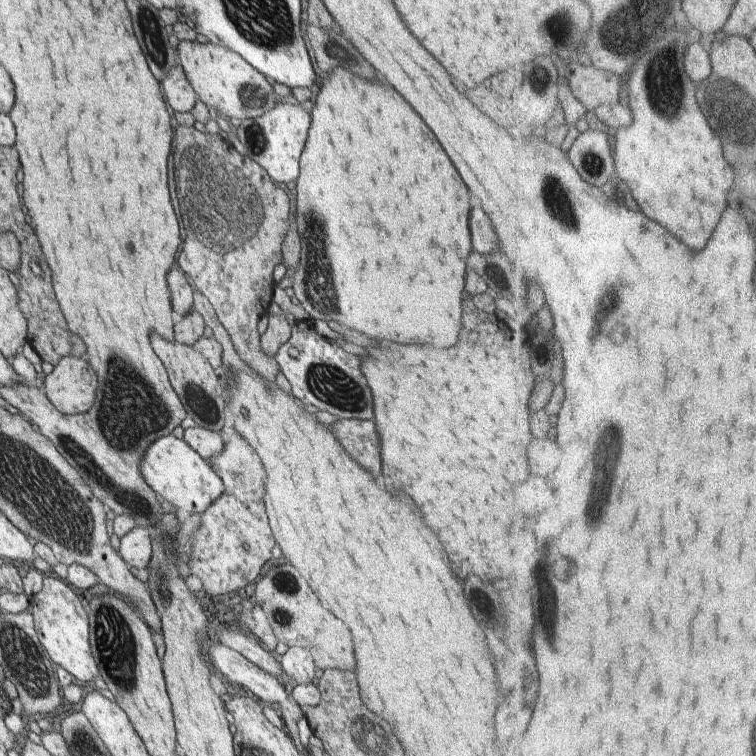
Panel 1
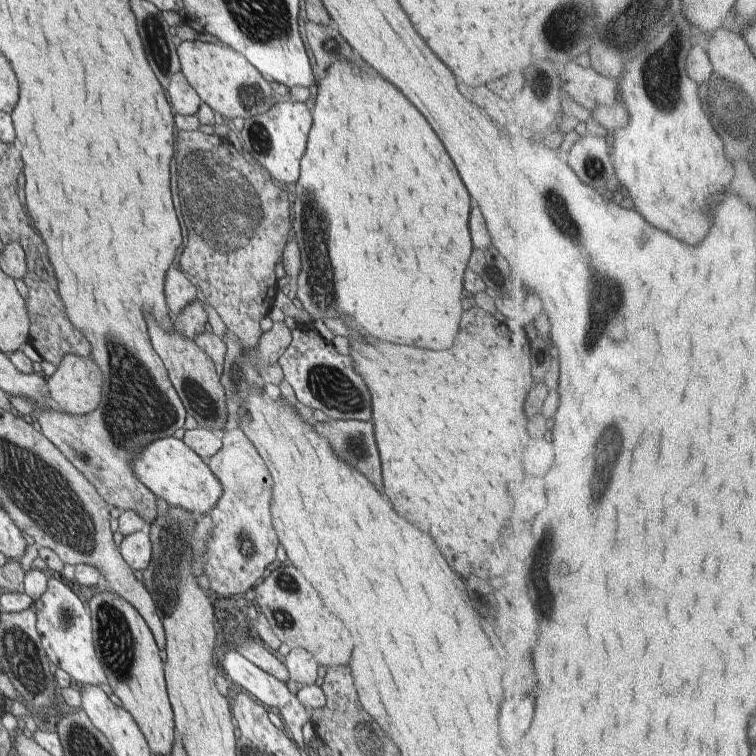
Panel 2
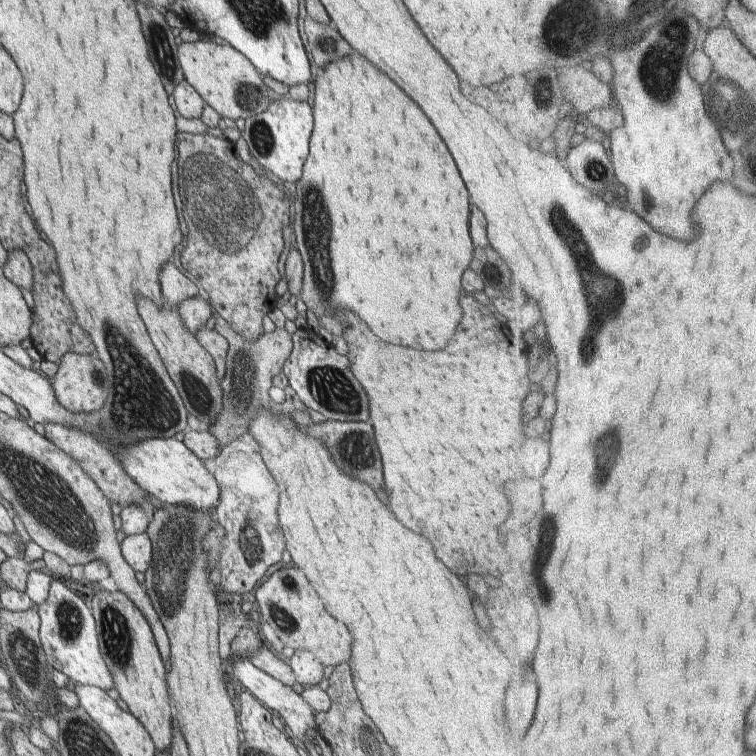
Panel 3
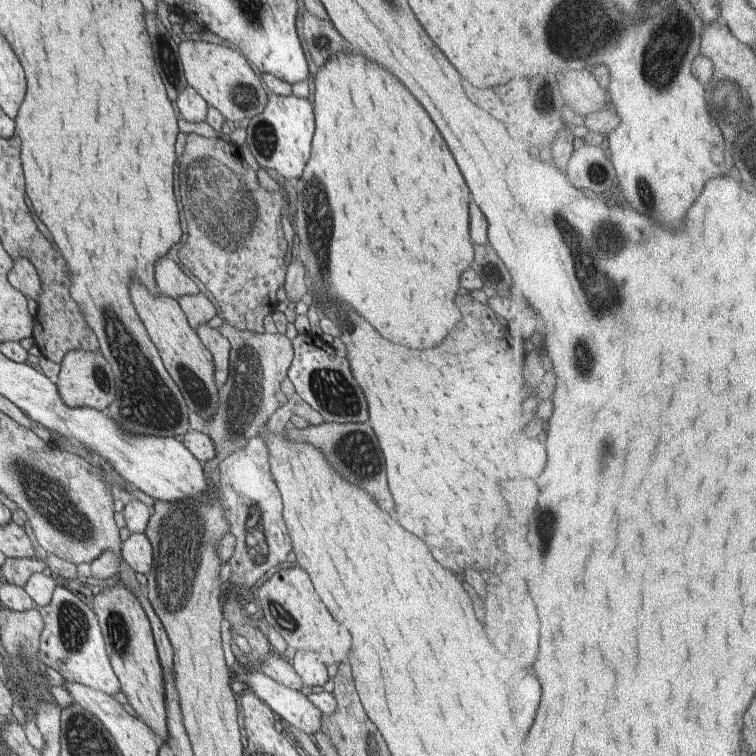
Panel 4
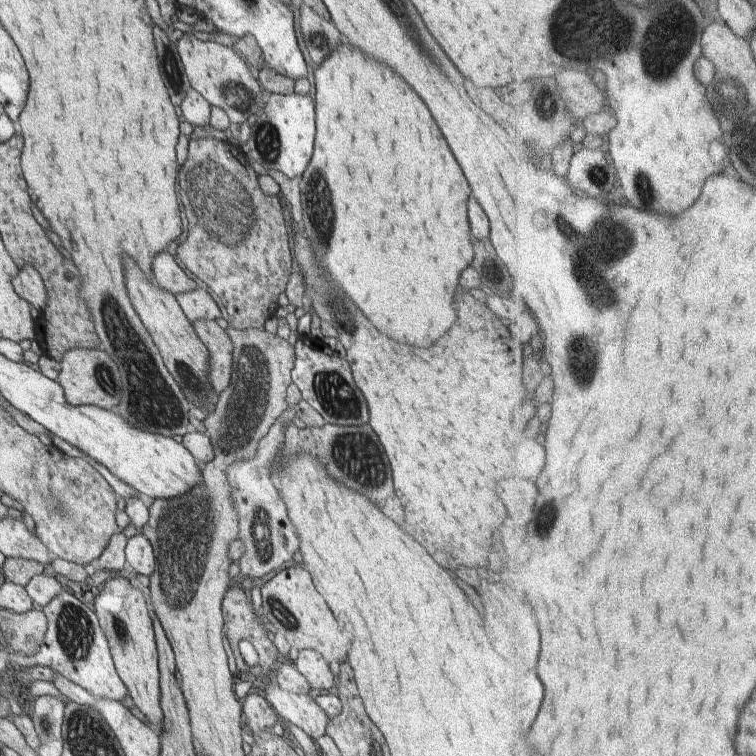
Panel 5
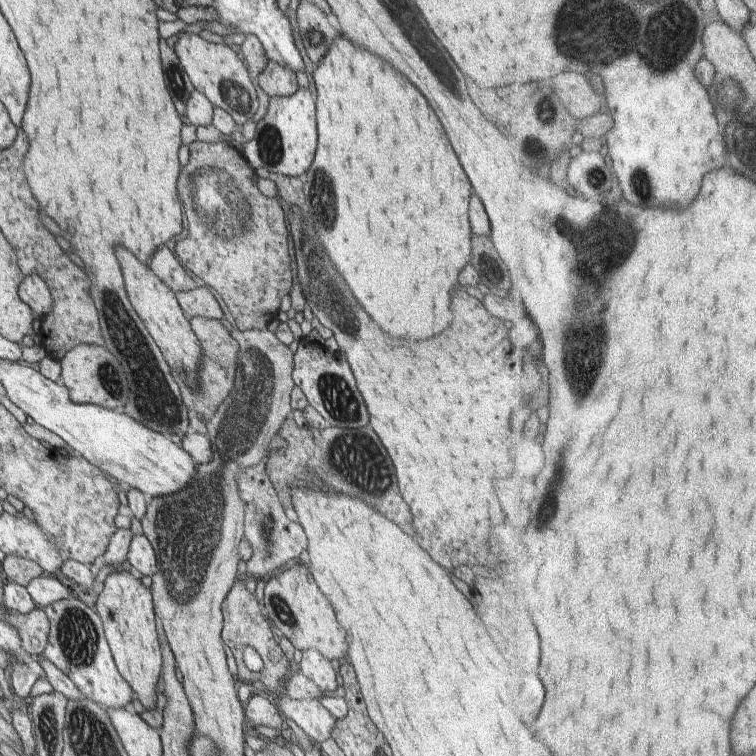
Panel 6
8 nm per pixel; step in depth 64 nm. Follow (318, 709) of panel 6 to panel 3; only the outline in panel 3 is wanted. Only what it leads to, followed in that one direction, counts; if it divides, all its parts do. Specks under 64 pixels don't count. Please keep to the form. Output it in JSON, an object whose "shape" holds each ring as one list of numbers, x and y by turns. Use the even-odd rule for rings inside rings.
{"shape":[[233,657,227,663,228,673,237,678,243,686,247,688,265,707,268,707,272,713,286,720,288,734,298,739,304,739,305,732,317,729,314,719,314,710,303,698,301,694,296,693,292,687,282,684,273,676,267,675,259,668,256,668,248,659,238,659]]}

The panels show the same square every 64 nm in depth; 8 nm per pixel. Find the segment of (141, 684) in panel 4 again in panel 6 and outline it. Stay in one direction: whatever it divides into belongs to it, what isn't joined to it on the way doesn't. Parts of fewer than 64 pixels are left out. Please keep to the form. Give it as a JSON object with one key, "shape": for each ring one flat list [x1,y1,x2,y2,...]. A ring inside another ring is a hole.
{"shape":[[133,570,113,571,101,584,95,607,121,678,130,684,134,696,148,711,155,709,158,700,156,684,163,669,163,656,154,621,155,610,151,588,144,586,139,575]]}

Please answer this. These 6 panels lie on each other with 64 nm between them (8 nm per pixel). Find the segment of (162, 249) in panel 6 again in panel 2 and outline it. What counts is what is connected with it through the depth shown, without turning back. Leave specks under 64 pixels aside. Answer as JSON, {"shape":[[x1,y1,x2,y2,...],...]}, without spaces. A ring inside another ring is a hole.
{"shape":[[171,266,166,271,164,290,169,312,172,317,175,317,190,301,197,299,195,284,179,267,175,268]]}

